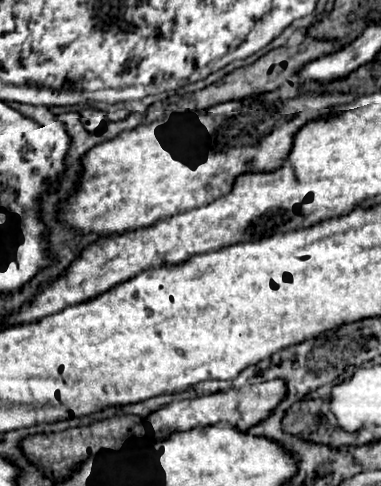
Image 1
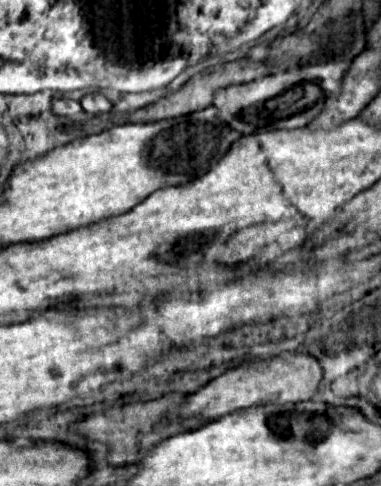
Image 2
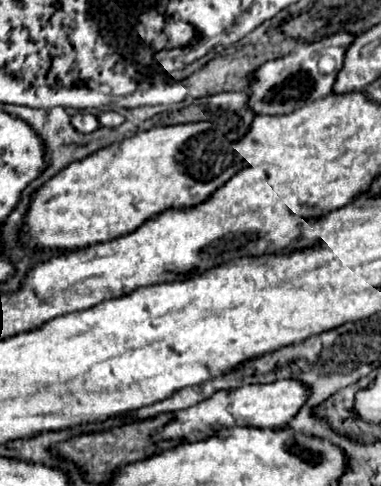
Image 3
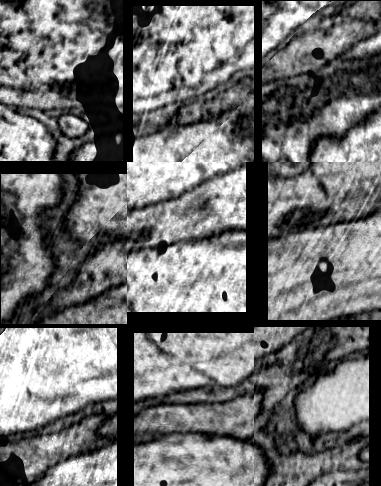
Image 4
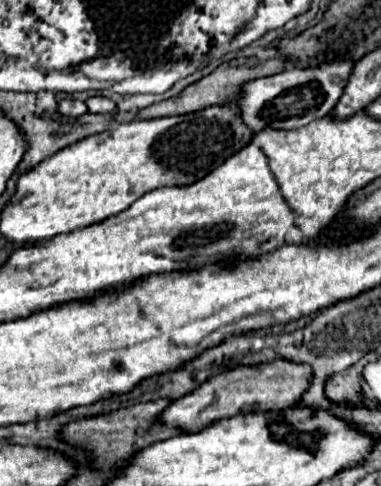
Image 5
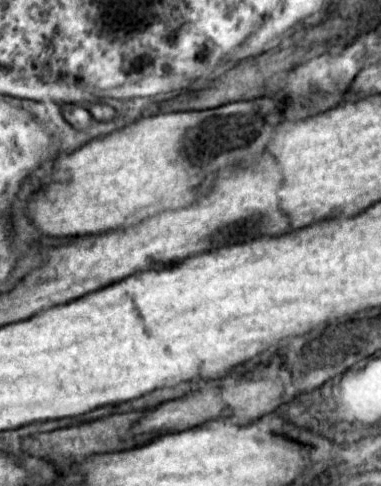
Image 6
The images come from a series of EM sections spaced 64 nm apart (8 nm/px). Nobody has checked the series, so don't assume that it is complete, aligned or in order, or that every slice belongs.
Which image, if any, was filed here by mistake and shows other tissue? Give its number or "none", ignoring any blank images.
none

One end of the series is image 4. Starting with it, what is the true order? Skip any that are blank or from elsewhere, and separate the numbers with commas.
4, 1, 6, 3, 5, 2

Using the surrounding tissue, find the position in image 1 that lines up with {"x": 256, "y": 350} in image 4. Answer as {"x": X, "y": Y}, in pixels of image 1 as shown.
{"x": 268, "y": 349}

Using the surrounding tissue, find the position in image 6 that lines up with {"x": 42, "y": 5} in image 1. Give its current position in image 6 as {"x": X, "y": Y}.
{"x": 53, "y": 4}

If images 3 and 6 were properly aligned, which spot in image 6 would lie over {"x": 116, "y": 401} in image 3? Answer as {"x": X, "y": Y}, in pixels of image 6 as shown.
{"x": 104, "y": 391}

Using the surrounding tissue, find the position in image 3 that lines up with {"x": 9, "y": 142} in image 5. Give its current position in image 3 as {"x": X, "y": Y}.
{"x": 17, "y": 153}

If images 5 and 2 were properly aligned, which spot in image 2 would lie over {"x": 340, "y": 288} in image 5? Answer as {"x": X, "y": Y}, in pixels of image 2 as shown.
{"x": 346, "y": 288}

